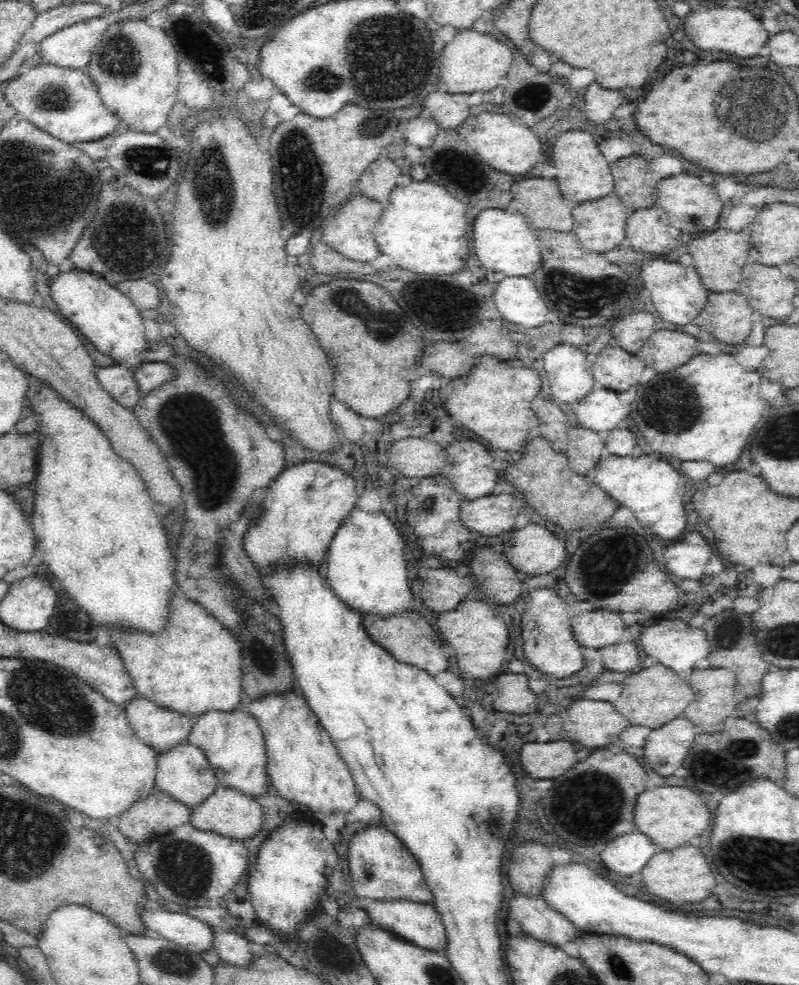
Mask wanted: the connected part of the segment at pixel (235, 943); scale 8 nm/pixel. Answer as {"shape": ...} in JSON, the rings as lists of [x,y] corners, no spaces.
{"shape":[[[222,926],[214,931],[214,950],[220,959],[236,967],[248,967],[257,955],[248,948],[248,940],[244,939],[230,926]]]}

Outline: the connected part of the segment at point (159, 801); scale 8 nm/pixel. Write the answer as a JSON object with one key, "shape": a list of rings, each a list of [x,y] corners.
{"shape":[[[155,789],[150,796],[138,800],[128,810],[122,812],[116,821],[120,832],[129,838],[134,845],[144,844],[144,842],[152,840],[154,836],[162,836],[162,834],[172,832],[180,824],[188,824],[190,822],[190,808],[178,802],[173,796]]]}

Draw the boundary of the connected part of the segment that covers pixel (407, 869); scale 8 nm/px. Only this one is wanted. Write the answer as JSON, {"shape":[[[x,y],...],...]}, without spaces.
{"shape":[[[382,821],[356,831],[348,842],[348,873],[351,886],[354,886],[352,892],[356,892],[361,899],[433,902],[432,891],[426,884],[417,858]]]}

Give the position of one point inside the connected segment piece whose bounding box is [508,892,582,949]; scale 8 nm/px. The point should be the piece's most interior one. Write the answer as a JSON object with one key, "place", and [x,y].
{"place":[537,918]}

